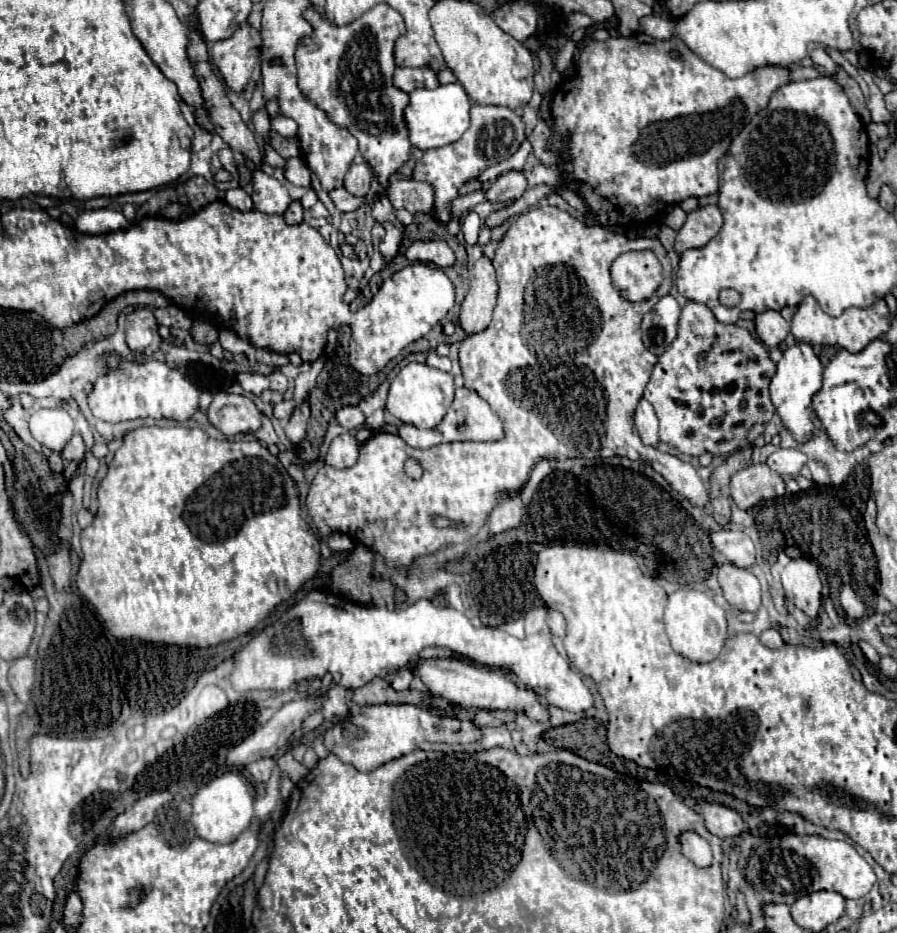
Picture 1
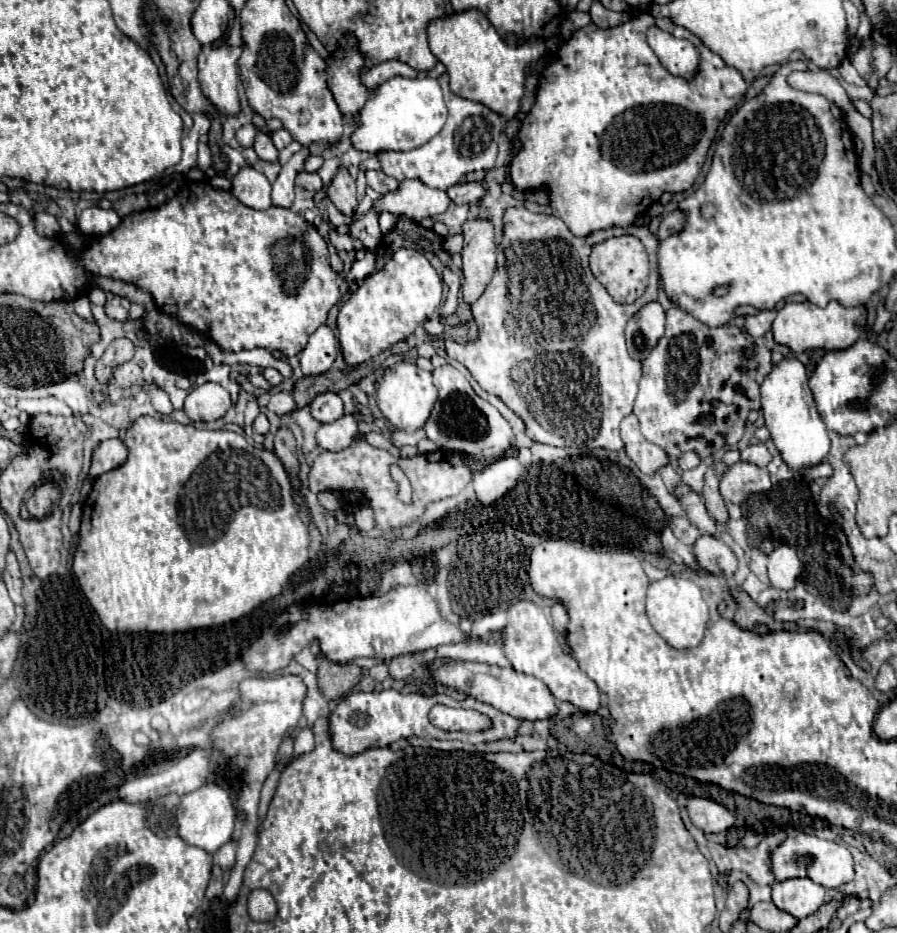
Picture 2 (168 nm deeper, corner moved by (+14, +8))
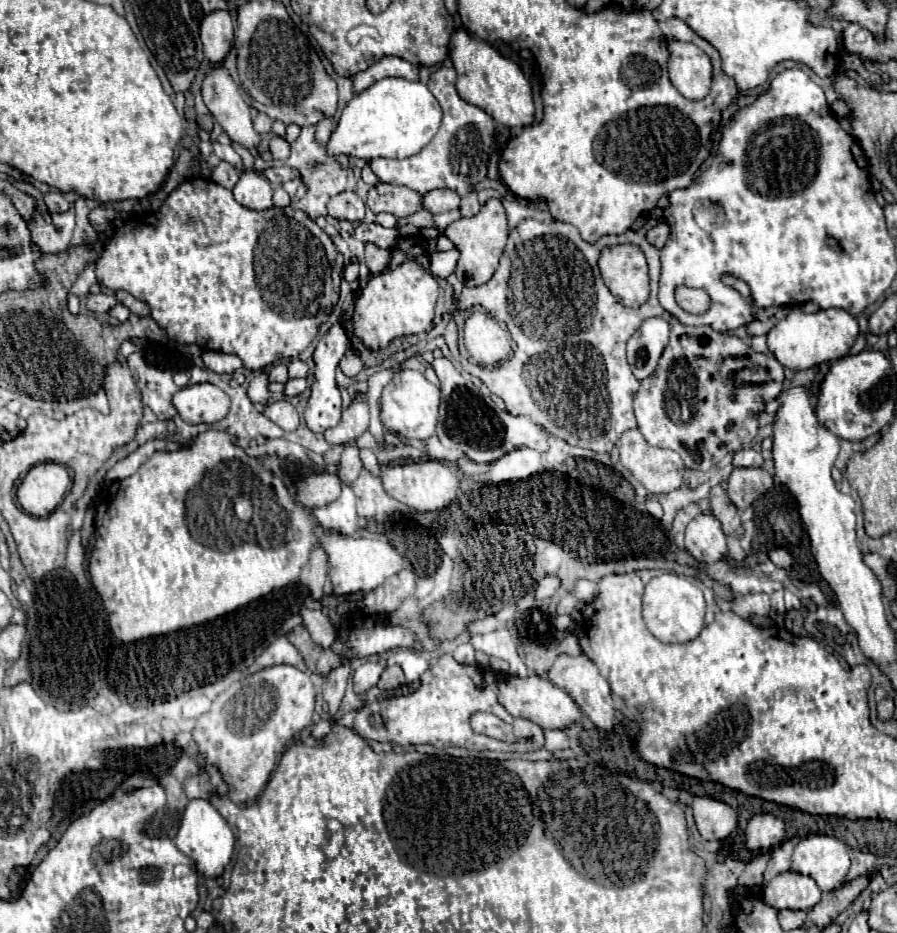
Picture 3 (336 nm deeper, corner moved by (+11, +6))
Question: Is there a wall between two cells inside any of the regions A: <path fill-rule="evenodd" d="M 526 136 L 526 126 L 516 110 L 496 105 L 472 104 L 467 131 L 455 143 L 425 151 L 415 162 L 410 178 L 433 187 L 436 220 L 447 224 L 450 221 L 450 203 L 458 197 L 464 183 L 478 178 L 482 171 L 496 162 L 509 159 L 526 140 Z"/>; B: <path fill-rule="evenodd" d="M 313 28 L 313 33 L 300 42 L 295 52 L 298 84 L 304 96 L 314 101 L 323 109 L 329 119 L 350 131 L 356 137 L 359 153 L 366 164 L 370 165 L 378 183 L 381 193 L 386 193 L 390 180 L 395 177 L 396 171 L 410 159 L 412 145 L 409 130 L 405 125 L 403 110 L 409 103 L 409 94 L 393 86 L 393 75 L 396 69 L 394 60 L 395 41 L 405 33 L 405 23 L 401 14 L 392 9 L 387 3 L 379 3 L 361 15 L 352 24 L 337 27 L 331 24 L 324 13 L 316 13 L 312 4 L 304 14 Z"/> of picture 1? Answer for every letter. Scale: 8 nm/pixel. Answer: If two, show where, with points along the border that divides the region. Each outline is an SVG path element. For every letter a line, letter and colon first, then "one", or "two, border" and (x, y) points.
A: one
B: one

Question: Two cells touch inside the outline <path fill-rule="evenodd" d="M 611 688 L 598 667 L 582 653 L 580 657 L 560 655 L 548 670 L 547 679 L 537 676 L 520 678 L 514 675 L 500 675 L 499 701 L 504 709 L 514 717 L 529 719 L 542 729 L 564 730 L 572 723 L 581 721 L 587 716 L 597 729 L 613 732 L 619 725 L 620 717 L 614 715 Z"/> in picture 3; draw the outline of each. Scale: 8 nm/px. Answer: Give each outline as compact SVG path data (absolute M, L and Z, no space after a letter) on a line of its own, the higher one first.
M582 653L580 657L568 657L568 655L556 657L548 670L547 679L568 692L568 695L576 701L583 714L587 716L591 723L594 723L593 725L597 729L613 732L619 725L621 719L620 717L616 719L616 715L614 715L612 699L615 700L615 697L611 694L608 680L605 679L605 676L602 676L598 667L586 654Z
M512 674L500 675L499 701L510 715L529 719L545 730L564 730L572 723L581 721L584 716L580 706L568 695L568 692L557 687L548 679L537 676L520 678Z

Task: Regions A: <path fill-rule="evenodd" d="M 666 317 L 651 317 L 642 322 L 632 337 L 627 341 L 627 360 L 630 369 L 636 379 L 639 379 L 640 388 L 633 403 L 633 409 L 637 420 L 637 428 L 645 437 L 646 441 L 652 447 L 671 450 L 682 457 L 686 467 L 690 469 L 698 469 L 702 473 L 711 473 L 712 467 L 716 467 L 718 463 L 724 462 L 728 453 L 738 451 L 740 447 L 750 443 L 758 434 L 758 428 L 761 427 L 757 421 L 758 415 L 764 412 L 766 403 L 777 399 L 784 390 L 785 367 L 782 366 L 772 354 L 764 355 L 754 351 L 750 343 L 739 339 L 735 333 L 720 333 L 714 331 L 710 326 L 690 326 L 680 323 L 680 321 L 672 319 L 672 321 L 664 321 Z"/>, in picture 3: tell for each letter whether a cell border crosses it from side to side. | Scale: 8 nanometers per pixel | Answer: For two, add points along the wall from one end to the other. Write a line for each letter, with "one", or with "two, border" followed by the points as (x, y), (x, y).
A: two, border (670, 321), (667, 344), (659, 356), (654, 370), (641, 382)

